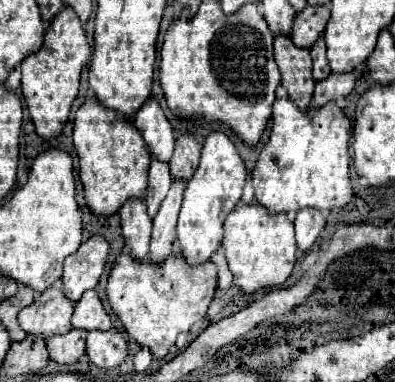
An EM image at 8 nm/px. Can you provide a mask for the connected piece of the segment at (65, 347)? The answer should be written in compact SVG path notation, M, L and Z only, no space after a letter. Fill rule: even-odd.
M71 329L65 335L53 335L47 339L47 351L51 361L65 365L75 363L85 355L85 331Z

